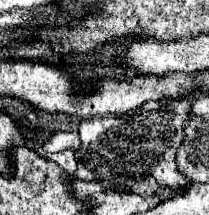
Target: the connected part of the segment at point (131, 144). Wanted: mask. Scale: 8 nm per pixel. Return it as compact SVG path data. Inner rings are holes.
M144 103L140 111L122 117L94 117L80 123L82 147L76 151L78 173L82 181L96 179L104 187L124 187L152 195L156 187L188 187L188 179L176 171L176 147L184 137L184 123L190 119L184 103Z

